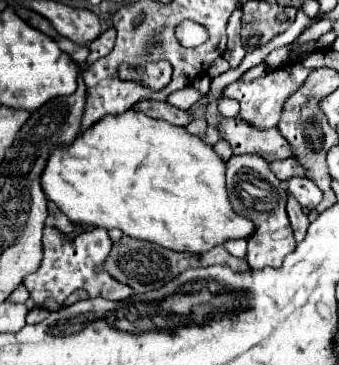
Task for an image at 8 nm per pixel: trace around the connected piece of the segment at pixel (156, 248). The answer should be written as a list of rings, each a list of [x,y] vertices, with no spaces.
[[[123,236],[119,242],[113,244],[111,256],[107,258],[107,264],[103,264],[103,266],[107,268],[107,272],[111,276],[115,276],[115,280],[131,286],[139,294],[139,292],[151,292],[151,290],[161,288],[163,284],[171,282],[175,276],[179,276],[181,272],[185,272],[189,268],[201,268],[201,266],[211,266],[211,264],[227,264],[235,272],[249,270],[249,264],[243,258],[231,256],[223,246],[215,246],[215,248],[211,248],[211,252],[191,254],[191,252],[175,252],[175,250],[163,248],[159,244],[137,240],[131,236]]]

